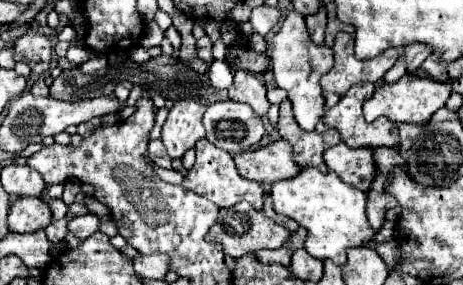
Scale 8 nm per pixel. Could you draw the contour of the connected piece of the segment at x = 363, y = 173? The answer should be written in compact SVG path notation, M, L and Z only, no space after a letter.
M343 142L329 148L325 154L325 164L343 182L367 192L373 182L373 148L349 148Z

